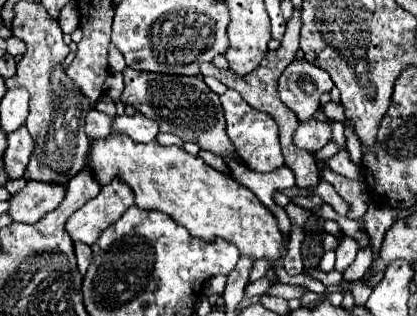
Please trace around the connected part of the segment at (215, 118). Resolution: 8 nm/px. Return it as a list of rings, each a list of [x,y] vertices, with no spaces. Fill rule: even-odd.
[[[125,67],[123,75],[125,75],[125,91],[121,95],[123,105],[133,105],[139,113],[143,113],[145,117],[153,119],[159,125],[161,133],[173,133],[173,135],[181,137],[183,141],[193,141],[201,149],[211,151],[211,153],[215,153],[219,157],[237,159],[237,155],[233,155],[233,143],[229,143],[229,137],[225,135],[225,117],[221,115],[219,95],[213,93],[205,85],[203,79],[199,79],[199,77],[183,77],[183,75],[153,75],[153,73],[145,73],[145,71],[133,71],[129,67]]]

